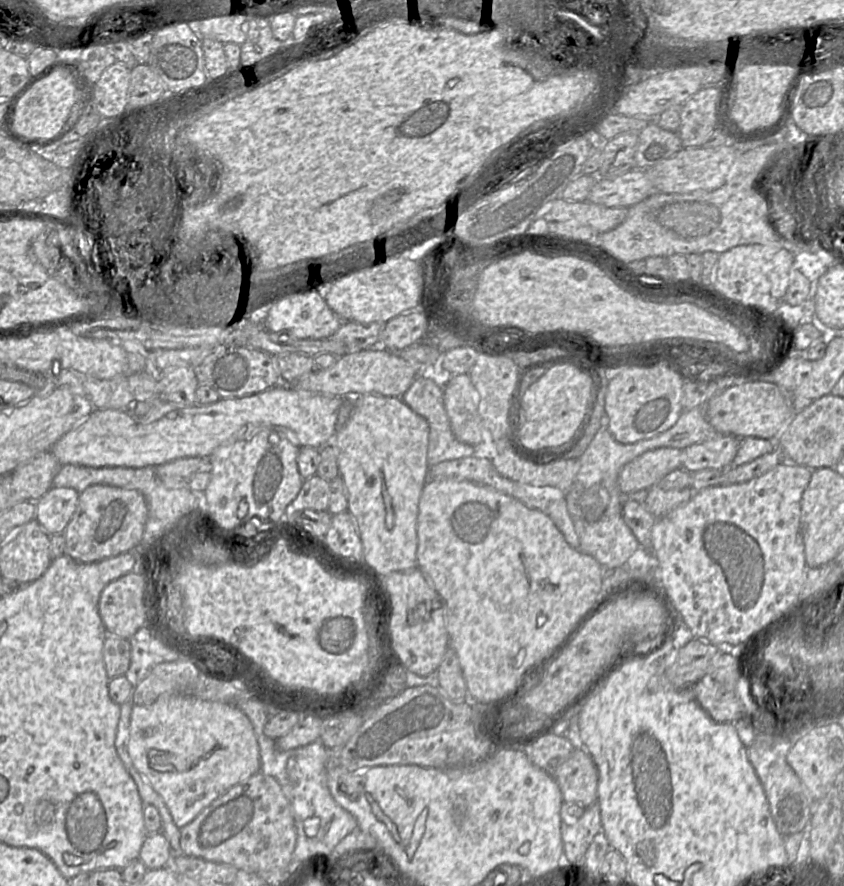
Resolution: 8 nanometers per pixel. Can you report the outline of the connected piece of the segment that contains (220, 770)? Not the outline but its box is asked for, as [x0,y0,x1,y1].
[128,694,260,829]

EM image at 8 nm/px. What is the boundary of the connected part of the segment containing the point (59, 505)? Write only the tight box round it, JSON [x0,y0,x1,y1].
[35,487,80,534]

